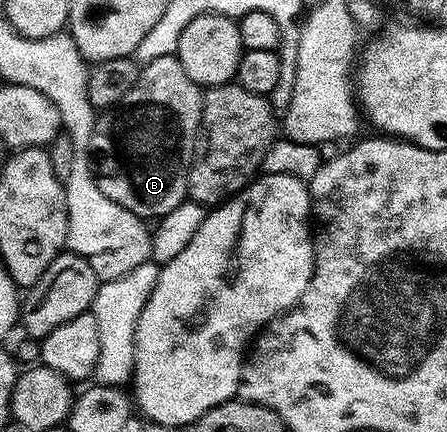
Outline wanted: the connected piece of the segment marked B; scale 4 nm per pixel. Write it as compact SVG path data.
M178 56L162 57L142 66L139 81L112 109L98 118L97 132L91 138L95 181L113 203L125 207L144 219L164 217L187 197L187 176L199 136L199 120L203 114L204 90L181 67Z

